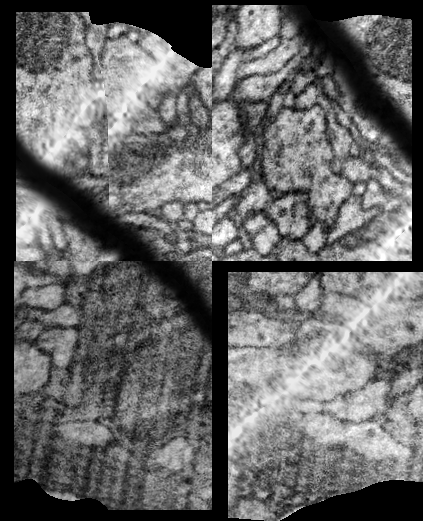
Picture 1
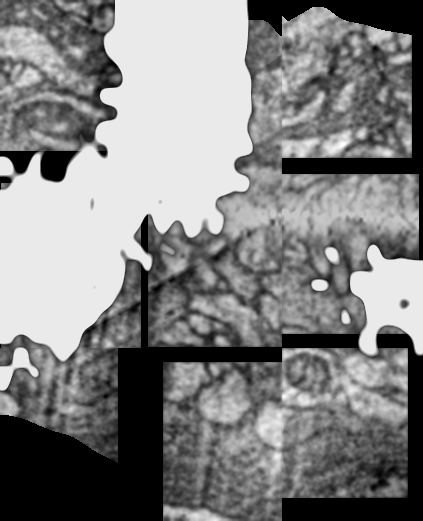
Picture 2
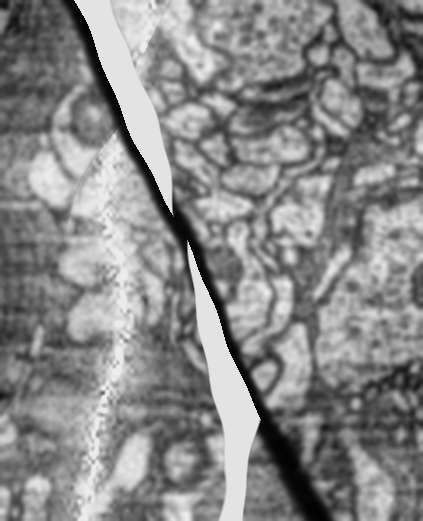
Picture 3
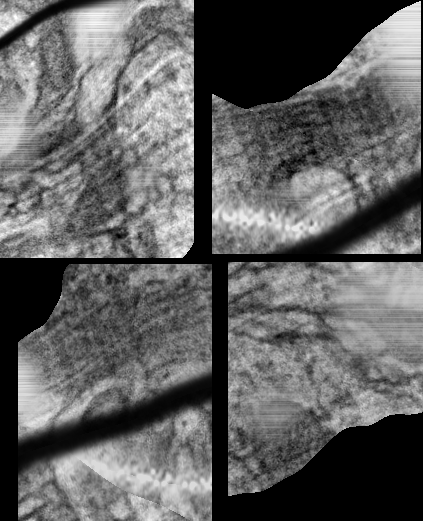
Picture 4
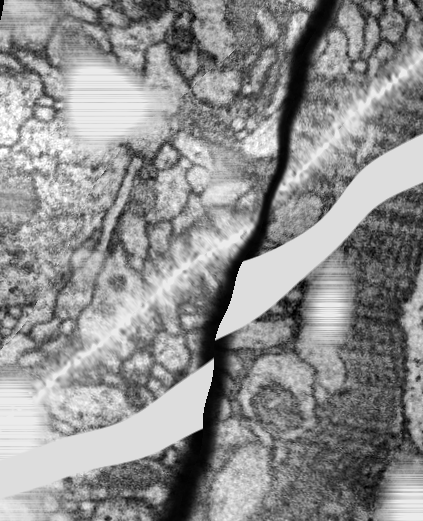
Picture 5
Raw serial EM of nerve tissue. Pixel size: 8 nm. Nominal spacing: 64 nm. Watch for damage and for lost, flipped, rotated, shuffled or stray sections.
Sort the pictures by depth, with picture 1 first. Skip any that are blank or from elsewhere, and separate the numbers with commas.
1, 2, 3, 4, 5

